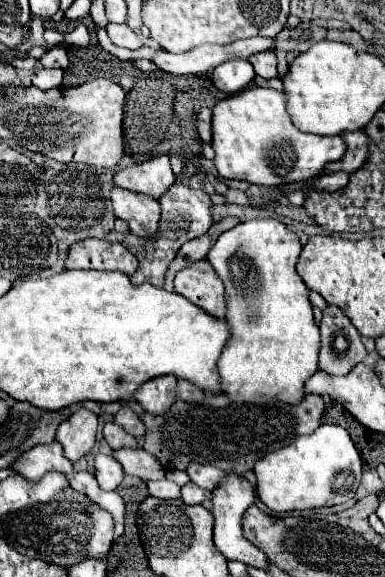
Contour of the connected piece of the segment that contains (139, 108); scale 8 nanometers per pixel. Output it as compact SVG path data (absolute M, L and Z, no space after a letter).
M84 16L78 22L84 22L88 26L90 44L86 48L74 46L66 48L70 66L64 70L62 86L76 86L100 76L116 80L116 84L120 84L126 90L126 106L124 106L126 154L134 156L136 160L154 158L158 154L170 154L178 156L184 164L198 164L198 160L202 158L202 140L196 136L196 112L202 106L214 106L226 94L220 92L208 78L198 76L178 78L162 70L142 72L134 66L132 60L120 60L100 46L90 16Z

